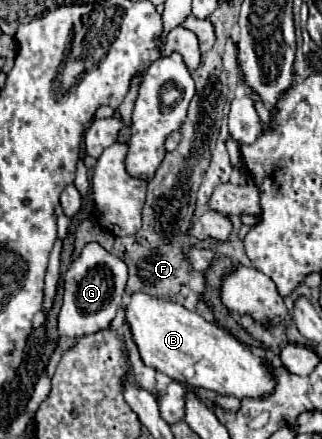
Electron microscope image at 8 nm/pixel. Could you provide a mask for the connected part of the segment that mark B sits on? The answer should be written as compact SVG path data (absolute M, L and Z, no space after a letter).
M134 292L130 294L130 302L124 306L124 312L142 362L164 372L172 380L190 382L190 386L234 396L238 400L268 396L274 390L274 378L268 372L264 358L256 356L226 330L214 322L206 322L182 304Z

